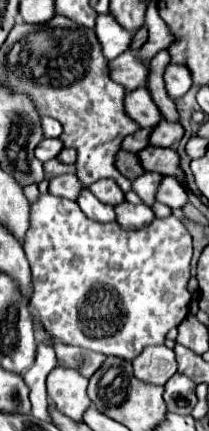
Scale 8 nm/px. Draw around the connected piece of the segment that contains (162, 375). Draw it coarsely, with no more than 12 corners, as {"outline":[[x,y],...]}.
{"outline":[[165,345],[145,347],[133,369],[137,379],[165,385],[177,371]]}

